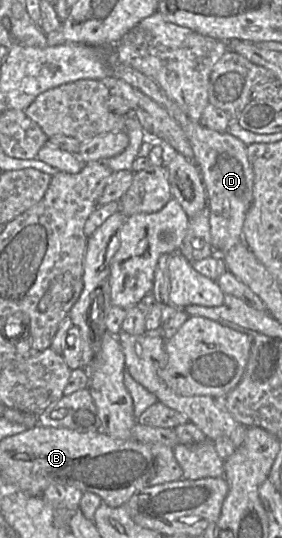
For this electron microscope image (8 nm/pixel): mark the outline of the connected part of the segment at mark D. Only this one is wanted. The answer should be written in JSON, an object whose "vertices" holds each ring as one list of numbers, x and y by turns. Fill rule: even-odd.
{"vertices":[[118,62,114,67,114,76,164,107,183,129,194,152,193,162,200,171,207,192,212,255,227,252,242,241,243,224,253,201,254,172,248,160,247,145,228,131,217,132,190,119,157,82,141,72]]}

